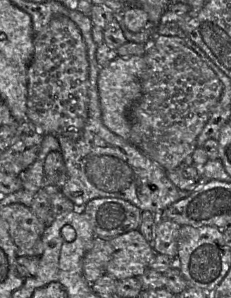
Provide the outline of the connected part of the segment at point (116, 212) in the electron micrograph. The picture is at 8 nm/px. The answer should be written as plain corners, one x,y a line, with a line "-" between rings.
95,198
81,208
92,224
94,233
103,239
139,229
142,211
119,198

